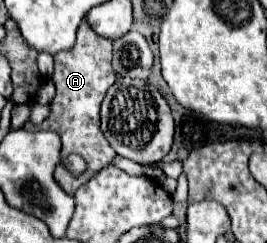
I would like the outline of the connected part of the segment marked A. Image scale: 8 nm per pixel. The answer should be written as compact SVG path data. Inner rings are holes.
M87 18L81 20L79 32L77 32L77 42L75 48L69 52L59 52L55 54L55 72L53 72L53 82L55 82L55 98L49 104L51 114L39 124L39 126L29 126L31 130L51 130L61 136L61 158L67 158L71 154L77 154L85 160L87 168L81 174L71 174L63 162L55 166L55 180L57 184L73 196L75 190L93 176L93 172L109 166L115 160L115 152L105 140L103 132L99 130L99 110L101 102L105 98L105 92L115 84L115 72L111 68L111 40L99 36L87 22Z

